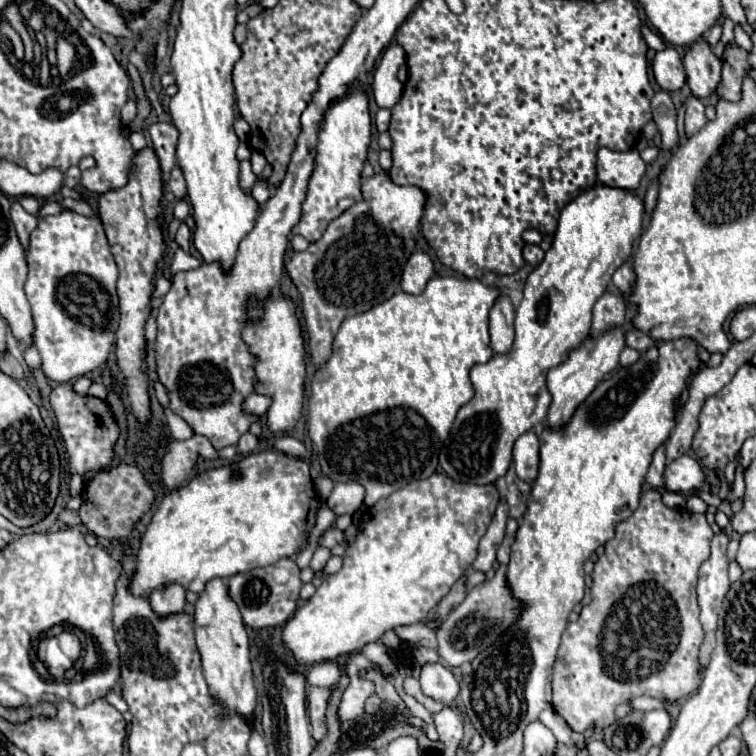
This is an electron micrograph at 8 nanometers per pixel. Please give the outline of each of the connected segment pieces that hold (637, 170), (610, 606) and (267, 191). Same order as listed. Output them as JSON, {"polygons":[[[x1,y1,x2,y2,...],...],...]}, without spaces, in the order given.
{"polygons":[[[636,149,632,151,598,151,598,181,606,187,618,187,626,191,634,191,640,185,640,179,646,171,646,163,642,161]],[[650,489,646,493,642,493,640,497,640,505,638,509,622,523,618,523,616,527,616,535,614,539,610,539,604,547,606,553,602,557,598,557,598,561,594,563,594,571,592,571,592,601,590,605,586,605,580,613,580,619,576,623,568,625,568,631,564,631,562,635,562,645,558,651,558,659,554,665,554,679,552,679,552,707,558,715,562,715,566,719,566,723,572,727,572,731,576,733,584,733,586,729,594,727,596,733,600,733,604,727,612,725,616,719,616,707,640,697,640,695,648,695,648,697,656,697,656,699,664,699,664,701,678,701,680,697,692,695,702,681,700,675,700,665,698,665,698,647,704,639,704,631,700,627,698,615,700,615,700,607,696,603,696,573,700,563,704,563,704,559,708,559,710,555,710,541,712,541,714,533,710,529,710,525,706,523,706,517,702,513,690,513,688,509,670,509,662,503,662,497,656,489]],[[260,179,254,187,252,187,252,195,254,199,262,205,268,201,268,197,272,195,272,185,268,185,268,179]]]}

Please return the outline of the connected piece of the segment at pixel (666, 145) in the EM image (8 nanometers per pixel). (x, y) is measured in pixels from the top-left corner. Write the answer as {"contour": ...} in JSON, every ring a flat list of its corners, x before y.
{"contour":[[658,91,652,99,650,99,650,107,652,107,652,115,654,121,658,125,662,143,660,149,662,151,672,151,678,145,678,133,676,133,676,107,670,99,670,95,666,91]]}

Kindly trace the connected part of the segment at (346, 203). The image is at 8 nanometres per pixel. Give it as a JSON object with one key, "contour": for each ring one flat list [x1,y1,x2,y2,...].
{"contour":[[352,89,344,99,340,99,340,103,334,103,326,111,322,131,318,135,316,167,308,183,306,201,302,205,302,219,292,229,292,235,302,235,308,243,318,241,332,219,340,217,348,207,362,199,360,173,370,145,370,129,368,97,364,89]]}

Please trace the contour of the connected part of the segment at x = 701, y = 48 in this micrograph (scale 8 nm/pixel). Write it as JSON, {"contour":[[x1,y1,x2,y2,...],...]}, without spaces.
{"contour":[[700,39,696,41,684,55,686,67,686,83,694,97,708,97,716,91,720,83,720,69,722,61,712,53,710,45]]}

